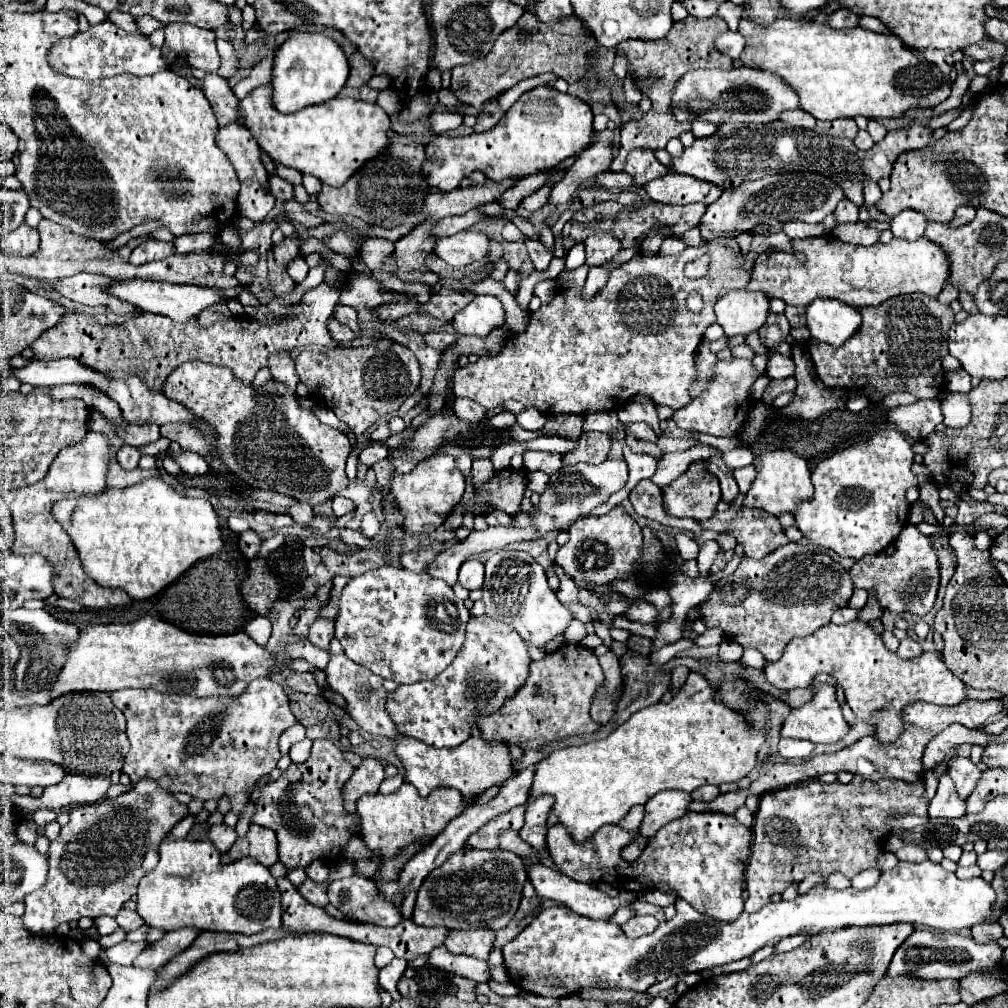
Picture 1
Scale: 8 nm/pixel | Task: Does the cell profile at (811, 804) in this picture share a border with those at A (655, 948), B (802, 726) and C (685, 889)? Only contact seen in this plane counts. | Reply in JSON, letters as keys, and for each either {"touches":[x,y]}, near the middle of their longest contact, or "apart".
{"A":{"touches":[759,910]},"B":"apart","C":{"touches":[749,857]}}

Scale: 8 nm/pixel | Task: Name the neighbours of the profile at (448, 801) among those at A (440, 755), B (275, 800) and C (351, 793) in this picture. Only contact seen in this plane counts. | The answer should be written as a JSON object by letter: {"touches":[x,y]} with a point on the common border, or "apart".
{"A":{"touches":[434,789]},"B":{"touches":[360,823]},"C":{"touches":[360,797]}}

